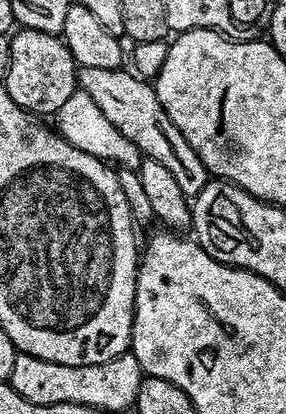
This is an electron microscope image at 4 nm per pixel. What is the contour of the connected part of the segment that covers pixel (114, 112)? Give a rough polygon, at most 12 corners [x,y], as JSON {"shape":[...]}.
{"shape":[[81,67],[79,90],[193,199],[208,174],[153,84]]}

